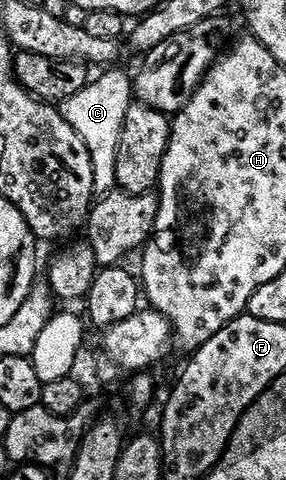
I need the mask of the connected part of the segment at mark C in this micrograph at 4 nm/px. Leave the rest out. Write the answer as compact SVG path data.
M105 68L104 74L94 81L85 82L82 89L68 95L58 105L60 115L82 137L87 152L90 153L92 188L98 195L104 194L115 186L114 159L117 157L118 137L121 136L126 109L133 98L131 76L118 68Z

